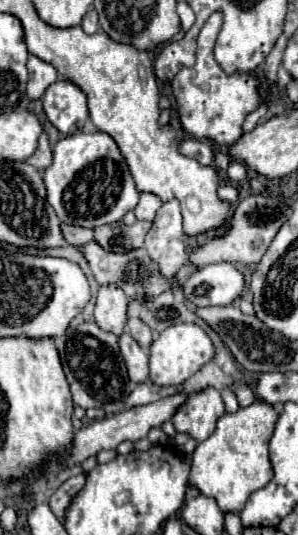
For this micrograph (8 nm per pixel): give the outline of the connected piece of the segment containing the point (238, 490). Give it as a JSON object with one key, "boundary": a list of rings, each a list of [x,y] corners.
{"boundary":[[[254,402],[252,406],[240,408],[232,414],[226,412],[218,420],[214,434],[200,442],[192,454],[190,486],[198,488],[204,496],[216,498],[224,514],[238,514],[244,508],[248,496],[274,478],[274,470],[268,458],[268,442],[276,428],[276,420],[276,410],[264,402]]]}

